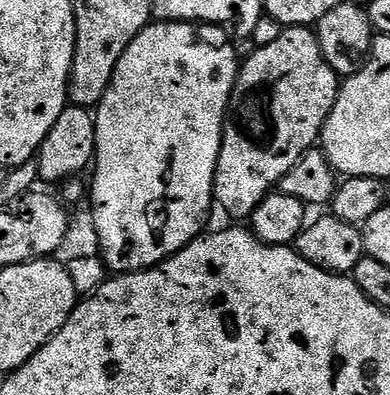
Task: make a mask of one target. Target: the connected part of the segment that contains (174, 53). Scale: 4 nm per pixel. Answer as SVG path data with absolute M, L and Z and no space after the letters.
M163 20L153 21L143 32L138 35L130 44L130 48L126 48L126 52L122 52L122 60L118 60L118 68L114 68L114 76L110 80L110 88L106 88L106 96L102 96L100 105L95 107L94 117L96 120L96 157L94 159L94 169L92 174L92 186L90 182L90 198L92 194L92 226L96 229L96 242L100 245L98 251L99 257L102 259L105 267L113 275L132 274L136 270L148 270L151 266L156 266L159 262L165 262L170 256L174 256L182 248L186 248L195 238L201 237L202 231L205 229L204 221L208 218L208 209L214 206L214 191L216 189L216 165L218 164L218 156L220 155L220 146L224 142L224 124L228 112L228 102L232 99L232 90L236 87L236 76L238 73L238 59L233 43L229 40L230 34L225 27L210 26L207 24L197 24L195 22L166 22Z

